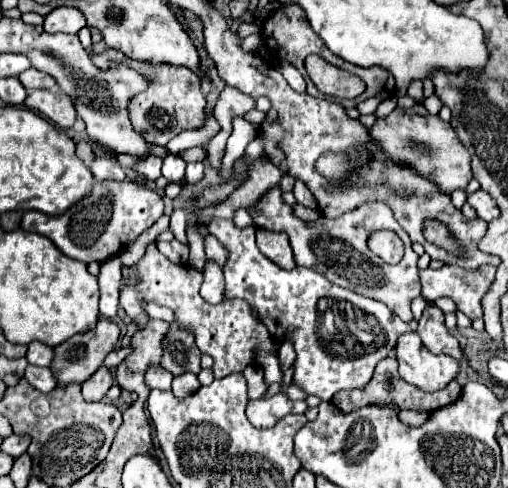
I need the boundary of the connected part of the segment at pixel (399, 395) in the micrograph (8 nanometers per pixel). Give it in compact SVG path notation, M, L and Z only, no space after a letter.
M387 357L383 361L377 363L373 379L363 387L363 389L353 389L353 391L341 391L333 397L333 405L337 409L341 409L341 413L351 413L359 407L365 405L399 405L399 409L415 409L415 411L435 411L439 407L445 407L449 403L453 403L461 393L461 387L457 381L451 381L445 389L435 391L435 393L425 393L413 385L409 385L407 381L401 379L399 371L397 371L397 359L395 357Z

